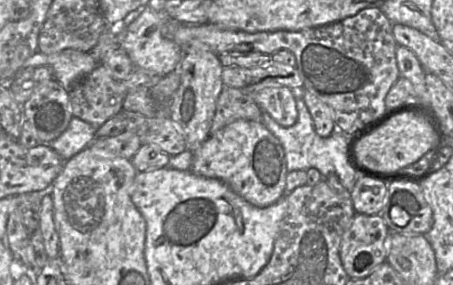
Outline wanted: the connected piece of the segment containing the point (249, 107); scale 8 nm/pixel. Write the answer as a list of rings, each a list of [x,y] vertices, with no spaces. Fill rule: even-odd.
[[[224,85],[216,102],[211,134],[240,119],[261,122],[262,110],[251,95]]]

